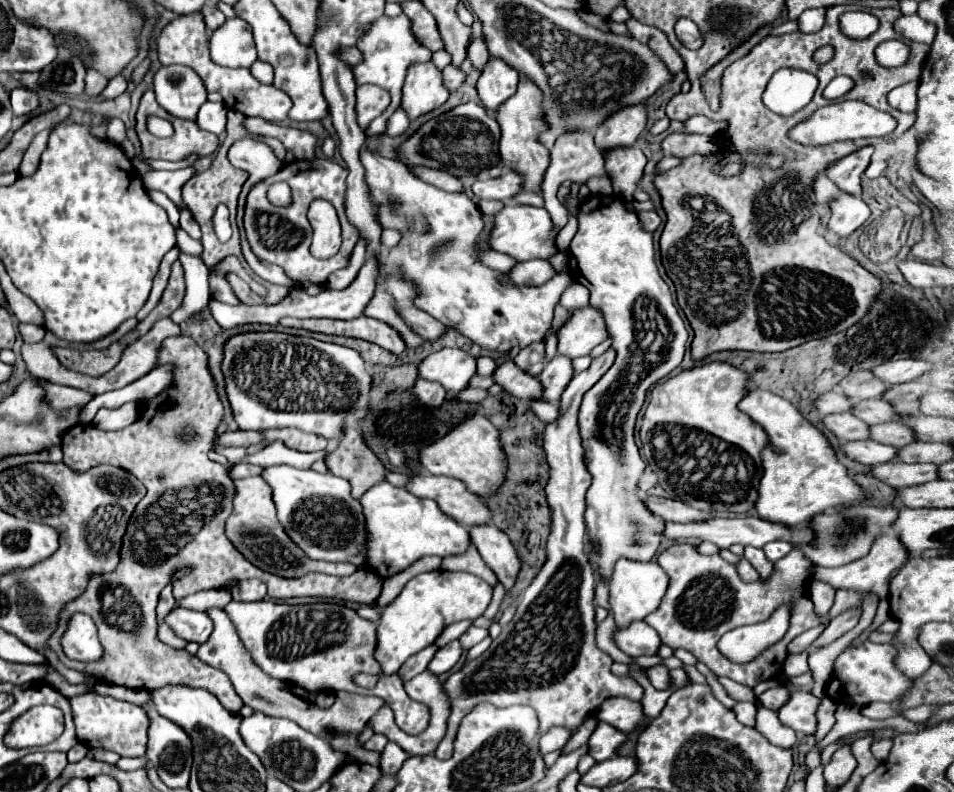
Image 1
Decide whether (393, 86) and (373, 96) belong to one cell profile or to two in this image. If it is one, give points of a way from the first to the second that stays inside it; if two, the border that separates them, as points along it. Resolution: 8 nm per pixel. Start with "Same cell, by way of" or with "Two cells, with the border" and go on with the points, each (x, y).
Two cells, with the border (358, 85), (370, 84), (379, 86), (379, 88), (386, 90), (390, 94), (389, 106), (369, 124), (368, 130), (365, 131)

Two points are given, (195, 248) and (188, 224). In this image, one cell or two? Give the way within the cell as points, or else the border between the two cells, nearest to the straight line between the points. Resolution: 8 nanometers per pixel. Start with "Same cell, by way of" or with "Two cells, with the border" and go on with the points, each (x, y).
Two cells, with the border (180, 227), (183, 230), (185, 230), (185, 232), (187, 232), (187, 234), (189, 234), (191, 238), (201, 241)

